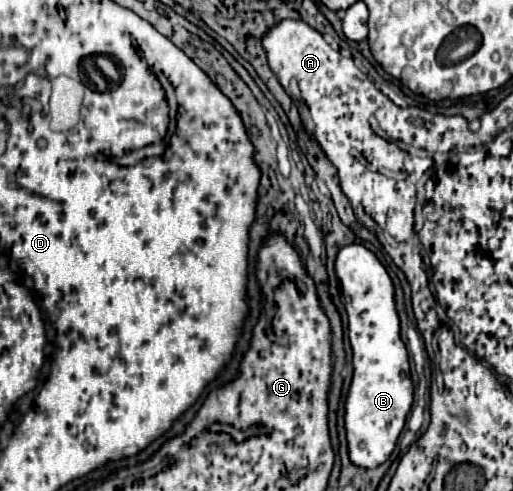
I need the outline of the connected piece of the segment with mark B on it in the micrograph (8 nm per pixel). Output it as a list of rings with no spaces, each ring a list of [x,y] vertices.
[[[346,245],[340,249],[336,257],[336,277],[342,283],[342,291],[350,295],[350,301],[344,303],[348,315],[348,337],[354,351],[354,377],[346,399],[346,437],[348,437],[348,451],[350,461],[358,467],[378,467],[382,465],[396,447],[398,435],[404,427],[406,415],[412,407],[414,399],[414,383],[410,379],[410,361],[408,351],[400,335],[400,319],[396,311],[394,299],[394,285],[384,269],[384,265],[376,259],[372,251],[362,245]]]

